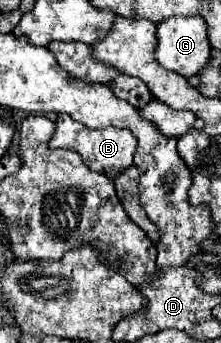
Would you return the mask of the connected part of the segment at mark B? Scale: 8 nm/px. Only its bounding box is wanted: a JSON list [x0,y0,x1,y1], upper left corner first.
[49,114,137,172]

